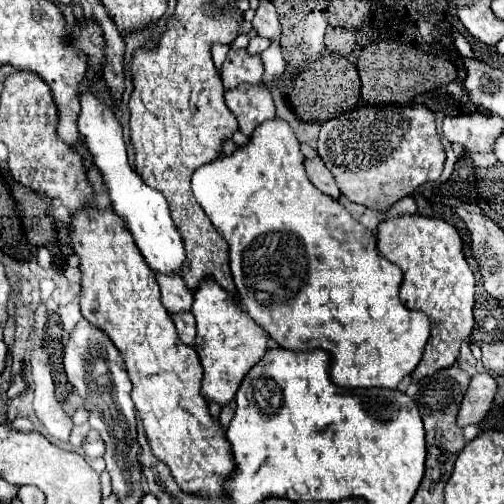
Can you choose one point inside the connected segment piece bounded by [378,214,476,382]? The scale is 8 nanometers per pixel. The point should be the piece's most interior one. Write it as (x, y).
(437, 281)

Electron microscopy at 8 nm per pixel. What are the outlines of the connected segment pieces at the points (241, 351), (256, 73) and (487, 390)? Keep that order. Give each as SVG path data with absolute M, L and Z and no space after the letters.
M208 278L208 282L204 282L204 286L194 292L192 304L192 314L198 328L194 348L204 370L200 394L208 402L216 402L220 406L226 406L234 400L244 376L254 364L262 360L268 350L268 334L264 334L260 326L256 326L256 322L252 322L250 316L242 310L242 306L236 306L236 302L236 298L224 294L224 290L220 290L220 286Z
M244 48L242 50L230 50L228 58L224 60L220 68L220 78L226 90L236 88L238 84L260 84L260 78L264 74L264 66L258 56L250 56Z
M486 372L476 374L470 380L470 386L462 398L462 404L456 416L456 424L460 428L468 424L478 424L488 414L494 394L496 394L496 380Z

